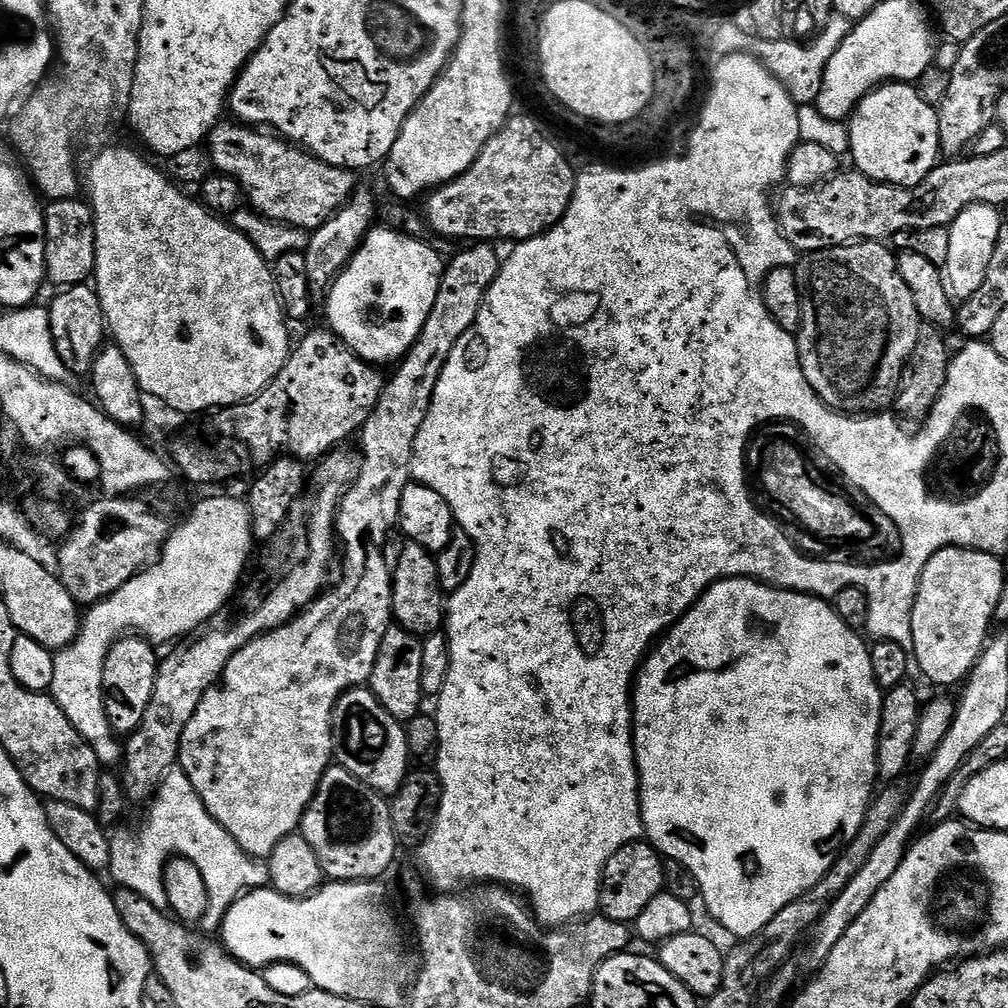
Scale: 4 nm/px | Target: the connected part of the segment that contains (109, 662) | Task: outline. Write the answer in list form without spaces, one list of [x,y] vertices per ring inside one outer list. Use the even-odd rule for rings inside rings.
[[[128,634],[117,640],[110,654],[106,654],[100,688],[104,692],[106,718],[117,737],[127,738],[142,726],[142,714],[146,714],[146,706],[150,706],[150,694],[154,694],[154,682],[160,669],[156,652],[143,636]]]

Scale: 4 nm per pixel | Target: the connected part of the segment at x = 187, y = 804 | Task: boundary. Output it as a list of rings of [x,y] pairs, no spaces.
[[[178,766],[170,769],[164,776],[160,789],[152,797],[146,811],[148,811],[148,817],[141,822],[137,832],[113,831],[111,833],[112,845],[110,846],[108,867],[110,876],[117,880],[115,883],[119,887],[134,890],[134,894],[146,898],[146,902],[150,902],[150,906],[164,910],[168,906],[166,886],[164,885],[164,867],[168,865],[168,861],[173,856],[181,856],[194,862],[194,866],[198,866],[199,872],[202,873],[202,879],[206,881],[206,894],[210,894],[206,914],[200,919],[198,925],[199,931],[204,934],[219,933],[222,922],[228,913],[228,907],[235,900],[239,900],[244,893],[253,892],[255,888],[269,887],[267,863],[261,862],[257,857],[247,856],[242,850],[242,846],[238,846],[238,842],[234,842],[234,838],[230,838],[230,834],[226,834],[223,826],[208,813],[202,798],[198,798],[194,786],[190,786],[190,778],[186,778],[186,774]]]

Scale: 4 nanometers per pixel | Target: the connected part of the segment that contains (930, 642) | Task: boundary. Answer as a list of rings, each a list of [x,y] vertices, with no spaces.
[[[943,548],[923,561],[920,579],[916,582],[916,597],[912,607],[912,641],[916,655],[915,667],[932,684],[956,684],[967,680],[977,658],[990,639],[988,627],[994,624],[998,598],[1006,583],[1004,564],[997,553],[977,548]]]

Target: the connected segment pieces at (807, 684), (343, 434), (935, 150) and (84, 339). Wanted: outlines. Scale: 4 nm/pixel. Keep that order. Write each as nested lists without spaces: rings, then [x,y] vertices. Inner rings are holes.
[[[735,576],[729,580],[720,580],[717,584],[711,584],[702,595],[697,598],[689,612],[677,619],[676,623],[656,641],[651,652],[644,657],[644,662],[640,666],[640,671],[636,674],[636,679],[632,686],[632,745],[636,755],[636,770],[640,773],[640,813],[644,823],[644,836],[647,843],[651,844],[661,857],[669,861],[677,860],[690,875],[696,879],[696,884],[700,887],[700,896],[704,899],[704,904],[708,907],[708,912],[729,932],[732,938],[747,938],[758,934],[782,910],[782,906],[790,906],[802,894],[810,890],[810,886],[818,886],[822,878],[834,866],[834,862],[840,853],[855,840],[858,830],[864,821],[864,815],[871,804],[874,789],[878,784],[876,775],[876,739],[878,730],[882,722],[882,706],[884,705],[884,692],[878,686],[874,678],[874,669],[870,666],[870,648],[866,643],[865,637],[857,629],[846,626],[842,618],[832,609],[831,603],[827,599],[819,596],[811,596],[805,592],[791,592],[785,588],[773,588],[771,584],[762,584],[759,580],[749,580],[747,576]]]
[[[323,331],[306,333],[301,338],[300,345],[291,349],[284,369],[253,400],[233,404],[232,407],[215,413],[217,430],[224,436],[237,436],[245,444],[243,447],[247,455],[251,459],[253,456],[260,466],[267,466],[286,455],[305,462],[319,461],[348,442],[351,436],[353,439],[364,427],[366,418],[370,418],[374,406],[378,406],[378,398],[386,383],[386,376],[380,373],[383,371],[349,350],[335,332]]]
[[[889,82],[868,92],[847,121],[855,171],[883,184],[918,186],[936,169],[942,156],[936,114],[937,109],[924,99],[921,89],[908,82]]]
[[[87,283],[74,284],[57,292],[60,293],[53,298],[52,304],[47,305],[47,310],[50,318],[50,334],[58,350],[58,358],[62,358],[62,362],[73,377],[87,377],[91,373],[94,358],[106,343],[106,321],[100,295],[95,287]]]

